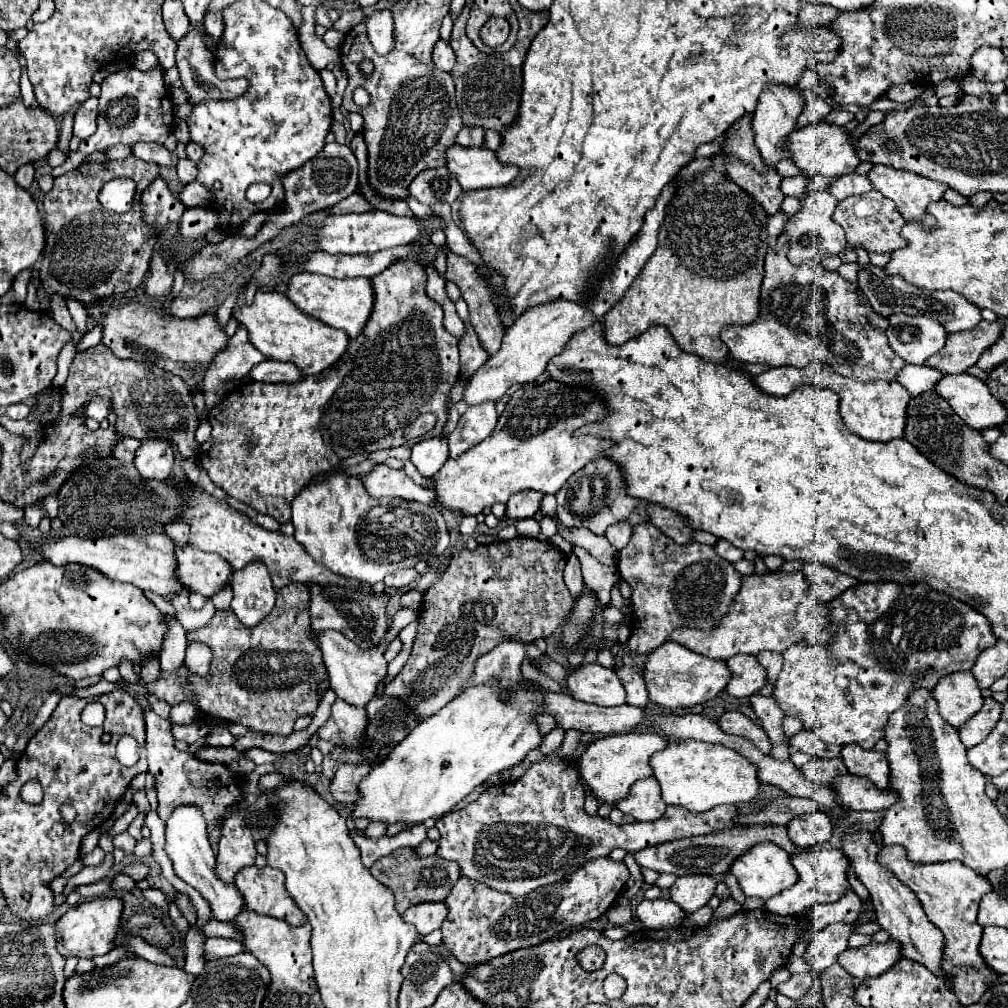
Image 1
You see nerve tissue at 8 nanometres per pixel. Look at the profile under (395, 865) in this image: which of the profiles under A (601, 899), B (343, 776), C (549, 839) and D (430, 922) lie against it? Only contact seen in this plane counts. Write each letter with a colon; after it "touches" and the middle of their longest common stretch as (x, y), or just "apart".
A: touches (452, 887)
B: apart
C: touches (451, 859)
D: touches (420, 903)

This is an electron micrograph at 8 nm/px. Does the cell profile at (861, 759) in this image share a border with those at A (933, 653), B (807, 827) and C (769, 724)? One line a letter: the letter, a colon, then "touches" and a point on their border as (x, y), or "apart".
A: touches (859, 745)
B: apart
C: apart

